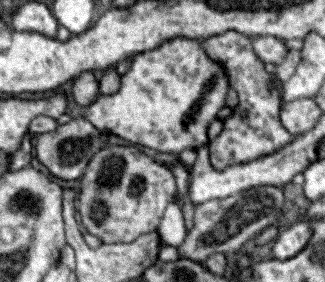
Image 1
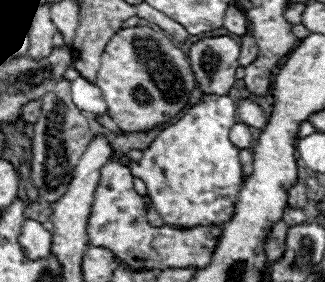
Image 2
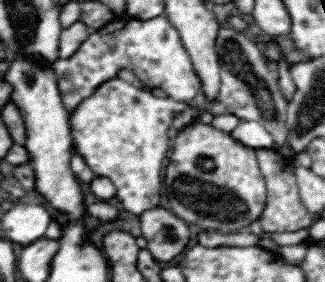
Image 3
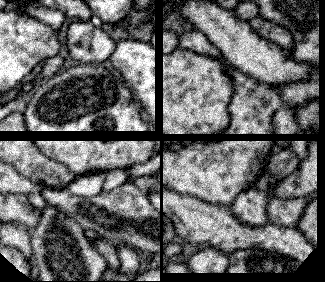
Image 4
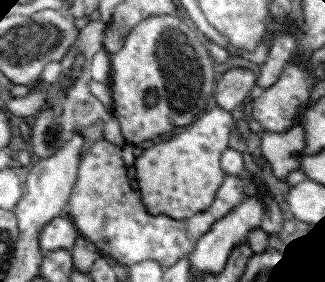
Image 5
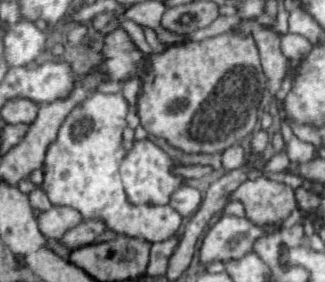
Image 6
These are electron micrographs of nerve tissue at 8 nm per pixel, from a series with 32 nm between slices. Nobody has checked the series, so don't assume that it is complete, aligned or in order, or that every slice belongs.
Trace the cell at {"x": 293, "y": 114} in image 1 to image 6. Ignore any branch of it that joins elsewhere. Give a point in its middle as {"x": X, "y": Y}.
{"x": 20, "y": 112}

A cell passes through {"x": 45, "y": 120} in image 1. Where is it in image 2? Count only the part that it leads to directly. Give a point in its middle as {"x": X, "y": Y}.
{"x": 250, "y": 50}

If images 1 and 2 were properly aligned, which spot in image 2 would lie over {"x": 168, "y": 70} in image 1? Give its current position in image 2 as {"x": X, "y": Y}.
{"x": 215, "y": 189}

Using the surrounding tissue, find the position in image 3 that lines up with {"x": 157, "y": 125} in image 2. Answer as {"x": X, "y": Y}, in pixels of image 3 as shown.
{"x": 176, "y": 152}

